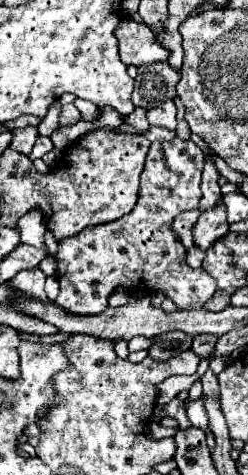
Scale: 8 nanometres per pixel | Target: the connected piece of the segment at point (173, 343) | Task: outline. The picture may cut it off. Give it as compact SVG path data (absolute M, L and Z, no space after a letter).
M168 331L154 337L152 345L148 347L148 355L158 361L168 361L190 347L192 347L192 335L180 331Z

